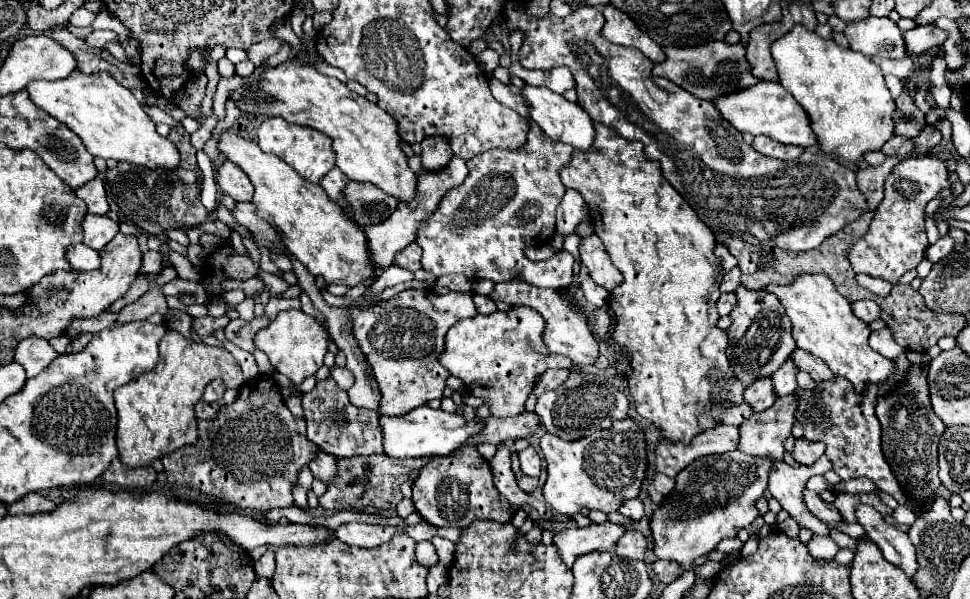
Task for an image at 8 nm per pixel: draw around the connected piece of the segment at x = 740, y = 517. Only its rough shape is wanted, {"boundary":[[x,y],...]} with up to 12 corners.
{"boundary":[[699,457],[651,517],[687,571],[759,517],[773,461]]}

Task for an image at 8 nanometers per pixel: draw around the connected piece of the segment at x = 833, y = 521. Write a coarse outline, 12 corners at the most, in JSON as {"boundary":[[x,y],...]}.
{"boundary":[[803,491],[807,507],[827,525],[843,523],[835,505],[817,493]]}

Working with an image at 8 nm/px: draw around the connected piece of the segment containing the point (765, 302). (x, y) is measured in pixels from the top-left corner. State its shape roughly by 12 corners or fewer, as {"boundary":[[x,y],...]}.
{"boundary":[[735,291],[727,329],[735,375],[749,387],[797,347],[773,293]]}

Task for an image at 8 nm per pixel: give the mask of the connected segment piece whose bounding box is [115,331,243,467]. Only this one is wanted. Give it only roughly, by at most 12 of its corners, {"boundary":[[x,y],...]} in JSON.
{"boundary":[[171,331],[155,371],[115,389],[127,467],[197,441],[209,381],[243,385],[227,349]]}

